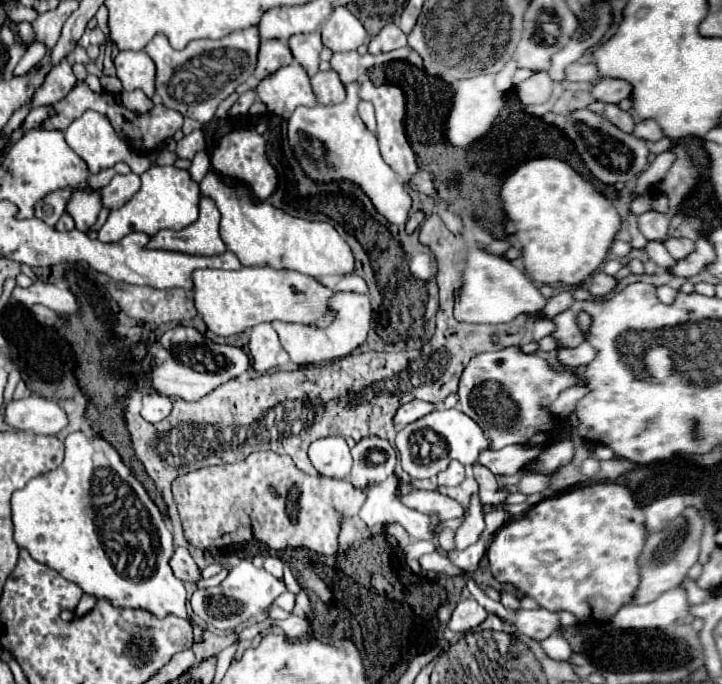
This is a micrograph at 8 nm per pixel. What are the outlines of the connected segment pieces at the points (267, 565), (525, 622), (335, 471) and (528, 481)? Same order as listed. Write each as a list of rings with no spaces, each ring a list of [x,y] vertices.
[[[268,557],[268,559],[264,561],[264,569],[266,569],[268,573],[272,573],[274,577],[278,577],[278,579],[282,579],[282,575],[284,575],[284,571],[282,571],[282,561],[276,559],[276,557]]]
[[[516,609],[514,625],[518,627],[518,631],[522,631],[524,635],[528,635],[536,641],[546,639],[560,629],[558,615],[552,611],[546,611],[546,609],[532,609],[532,611]]]
[[[324,437],[310,443],[308,457],[316,471],[326,477],[344,479],[350,473],[350,447],[344,437]]]
[[[524,475],[520,485],[518,485],[518,491],[524,493],[524,495],[532,495],[532,493],[540,493],[548,487],[548,477],[544,475]]]

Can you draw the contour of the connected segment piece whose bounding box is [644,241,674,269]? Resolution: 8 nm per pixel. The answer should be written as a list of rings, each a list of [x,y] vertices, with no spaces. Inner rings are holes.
[[[648,241],[646,243],[646,247],[644,247],[644,251],[648,253],[648,257],[658,265],[658,267],[662,267],[662,269],[666,269],[666,267],[670,267],[670,263],[674,263],[674,259],[670,259],[670,253],[662,247],[662,243],[658,243],[658,241]]]

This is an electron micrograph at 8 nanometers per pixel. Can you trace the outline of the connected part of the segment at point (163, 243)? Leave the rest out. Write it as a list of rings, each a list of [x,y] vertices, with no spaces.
[[[200,195],[198,203],[200,215],[198,219],[180,229],[170,231],[162,229],[150,237],[148,249],[162,249],[162,251],[176,251],[188,255],[220,255],[226,251],[226,245],[220,239],[220,211],[210,197]]]

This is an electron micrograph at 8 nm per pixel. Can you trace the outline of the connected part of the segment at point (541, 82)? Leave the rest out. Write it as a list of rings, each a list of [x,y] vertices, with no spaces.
[[[536,71],[532,73],[530,79],[526,79],[516,87],[516,93],[524,105],[538,105],[550,99],[552,89],[554,89],[554,81],[550,79],[550,75],[546,71]]]

